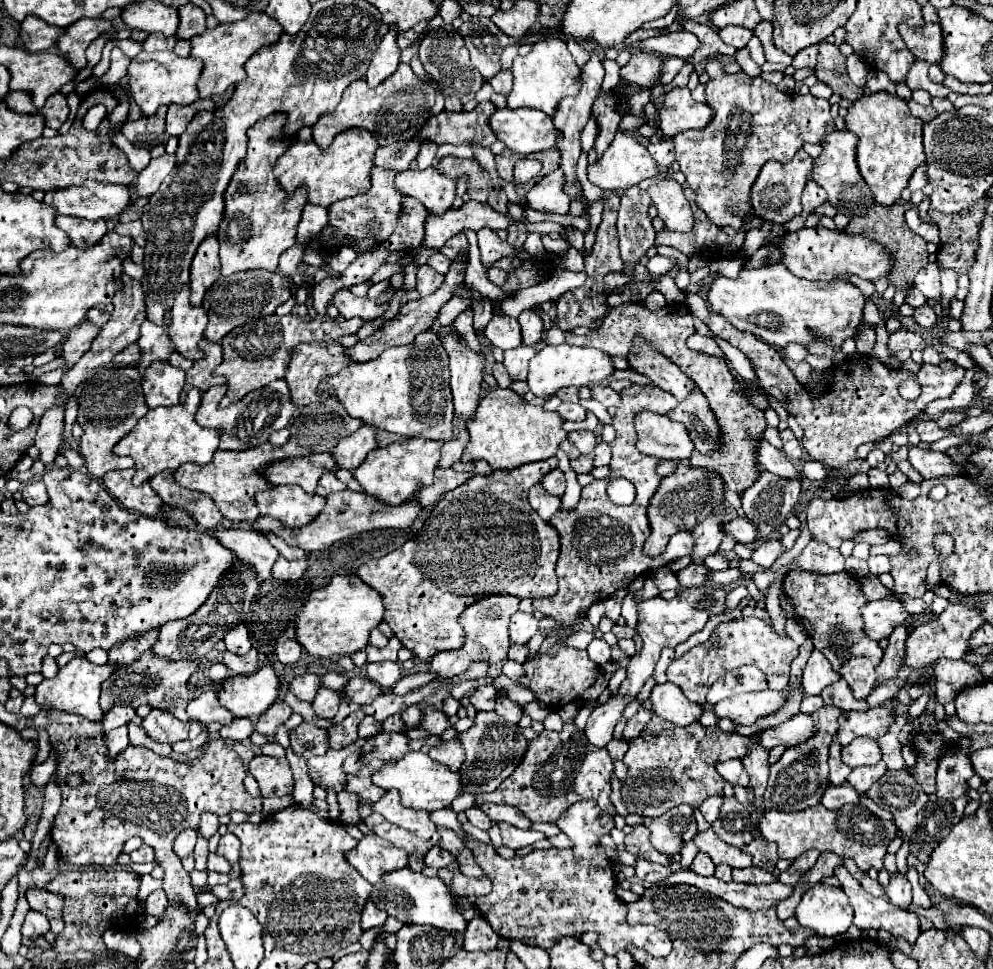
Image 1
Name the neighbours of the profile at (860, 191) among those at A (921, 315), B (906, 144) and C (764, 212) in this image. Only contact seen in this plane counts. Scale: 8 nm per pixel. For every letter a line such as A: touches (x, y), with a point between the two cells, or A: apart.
A: apart
B: touches (858, 167)
C: touches (811, 168)

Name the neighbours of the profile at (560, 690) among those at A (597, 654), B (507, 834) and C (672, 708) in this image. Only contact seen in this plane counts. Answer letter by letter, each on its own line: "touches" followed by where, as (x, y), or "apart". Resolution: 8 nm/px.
A: touches (592, 660)
B: apart
C: apart

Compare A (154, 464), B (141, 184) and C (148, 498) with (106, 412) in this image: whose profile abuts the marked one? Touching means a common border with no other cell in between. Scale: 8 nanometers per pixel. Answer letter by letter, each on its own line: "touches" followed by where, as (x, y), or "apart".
A: touches (123, 436)
B: apart
C: touches (116, 469)

